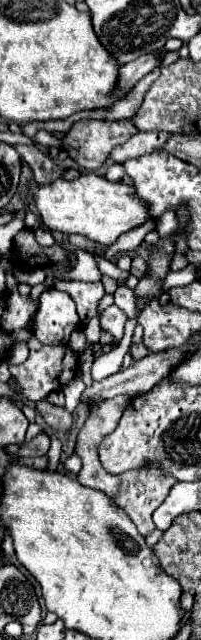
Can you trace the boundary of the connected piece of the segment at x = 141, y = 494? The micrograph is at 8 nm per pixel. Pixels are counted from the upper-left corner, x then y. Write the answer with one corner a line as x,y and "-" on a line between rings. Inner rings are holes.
95,410
95,412
89,414
85,426
81,428
81,432
79,432
79,436
77,436
75,452
77,452
77,454
81,456
81,460
83,460
83,468
81,468
81,472
77,474
77,480
83,482
85,486
91,486
91,488
95,488
95,490
105,492
105,494
131,518
131,522
137,526
137,530
139,530
143,536
147,536
147,534
151,534
151,532
155,530
155,524
153,524
153,520
151,520
153,510
161,504
161,500
167,498
167,492
171,490
171,486
173,486
177,480
171,480
171,476
163,476
163,472
159,472
157,464
151,464
151,466
147,466
147,468
143,468
143,470
139,470
139,472
123,472
123,474
119,474
119,476
113,476
113,474
105,472
103,466
101,466
101,462
99,462
99,454
97,454
99,444
101,444
101,438
93,438
93,414
97,414
97,412
99,412
99,410

